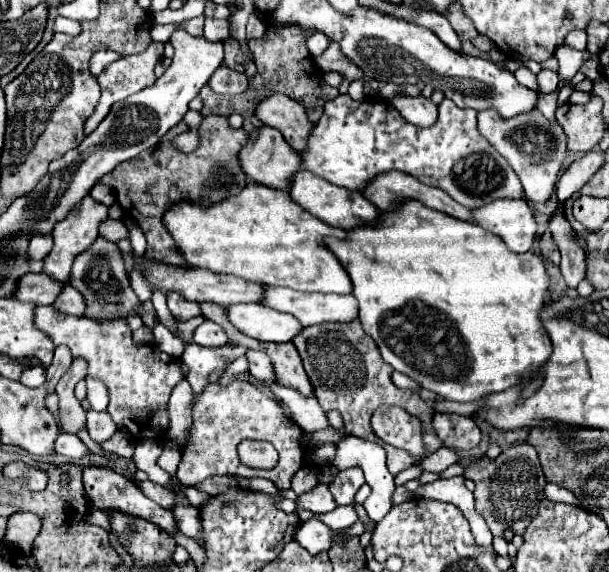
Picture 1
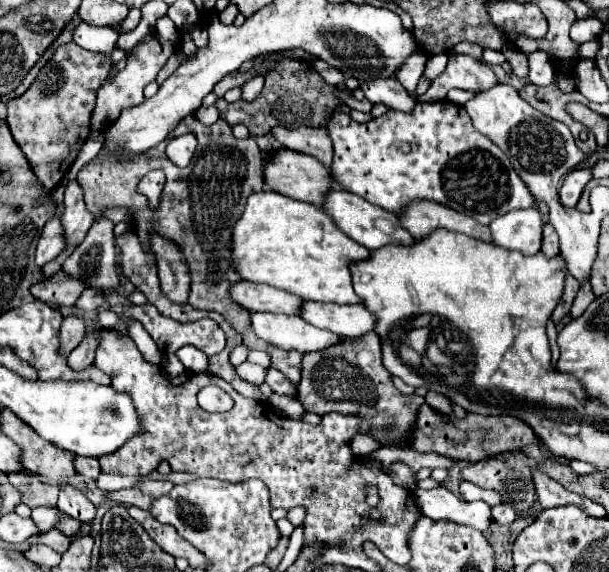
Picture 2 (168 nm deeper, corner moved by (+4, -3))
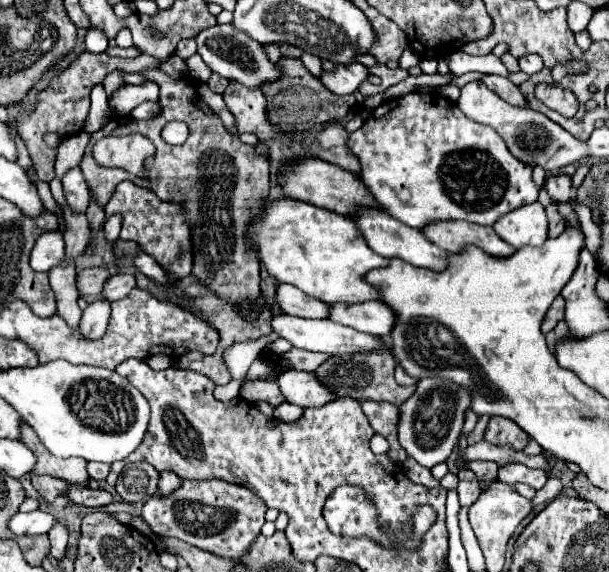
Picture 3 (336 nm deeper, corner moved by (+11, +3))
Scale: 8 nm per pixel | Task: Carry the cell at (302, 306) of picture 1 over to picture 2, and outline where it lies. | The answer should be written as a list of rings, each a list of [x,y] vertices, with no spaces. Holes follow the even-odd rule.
[[[305,301],[301,317],[315,327],[347,335],[349,339],[357,339],[365,333],[371,333],[377,325],[375,313],[371,313],[365,305],[335,305]]]

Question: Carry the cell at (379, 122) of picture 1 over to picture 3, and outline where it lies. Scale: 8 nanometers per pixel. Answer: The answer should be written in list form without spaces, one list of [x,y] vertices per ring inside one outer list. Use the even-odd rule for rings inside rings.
[[[412,91],[404,97],[398,97],[398,99],[392,99],[392,101],[384,101],[380,107],[376,107],[376,113],[372,113],[364,125],[356,131],[352,131],[348,135],[348,149],[354,157],[358,157],[360,161],[360,173],[358,173],[358,179],[366,185],[366,189],[370,191],[370,195],[374,197],[374,201],[386,211],[390,213],[394,219],[410,225],[410,227],[416,227],[416,229],[422,229],[426,223],[432,223],[432,221],[440,221],[440,219],[464,219],[464,221],[472,221],[472,223],[478,223],[478,225],[492,225],[498,217],[502,217],[504,213],[516,209],[516,207],[522,207],[526,203],[532,203],[536,201],[538,197],[538,189],[532,181],[532,167],[524,165],[522,161],[518,161],[506,147],[506,143],[502,141],[502,137],[498,133],[494,133],[490,127],[486,125],[480,125],[476,121],[468,121],[464,117],[464,113],[446,97],[442,97],[440,93],[418,93],[418,91]]]

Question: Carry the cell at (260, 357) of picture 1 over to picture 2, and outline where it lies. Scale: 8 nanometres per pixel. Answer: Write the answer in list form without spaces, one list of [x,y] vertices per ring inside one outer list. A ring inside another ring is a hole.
[[[273,367],[267,371],[267,385],[277,395],[295,395],[297,397],[297,387],[281,371],[275,371]]]

